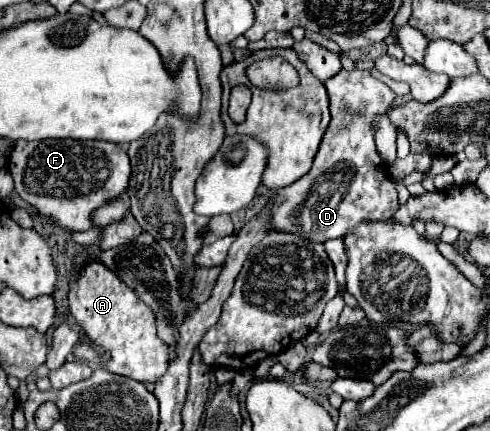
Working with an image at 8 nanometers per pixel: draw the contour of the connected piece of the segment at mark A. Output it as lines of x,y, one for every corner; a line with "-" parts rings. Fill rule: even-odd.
88,264
80,272
78,282
70,282
68,302
70,314
74,316
82,332
88,336
88,340
104,348
106,354
110,354
110,360
104,364
104,370
144,384
154,384
158,378
162,378
162,374
166,374
168,346
156,336
156,322
152,310
138,300
132,288
128,288
120,278
114,278
114,274
104,264

